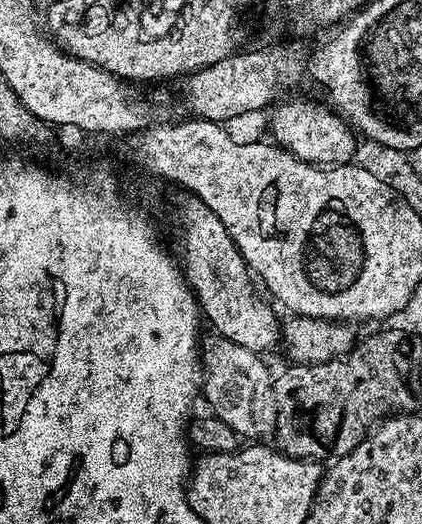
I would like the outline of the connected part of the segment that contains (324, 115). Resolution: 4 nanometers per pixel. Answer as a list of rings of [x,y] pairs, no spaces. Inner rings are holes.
[[[288,101],[285,105],[279,105],[277,104],[271,110],[271,113],[273,112],[271,140],[281,149],[287,149],[299,161],[308,161],[311,165],[348,163],[353,160],[352,152],[356,149],[357,134],[352,126],[327,104],[315,105],[312,101]]]

